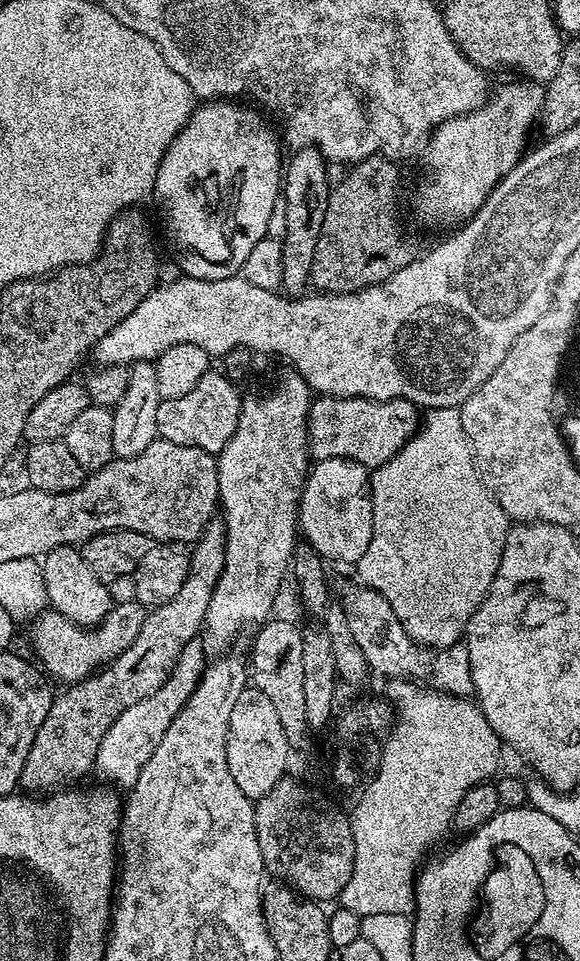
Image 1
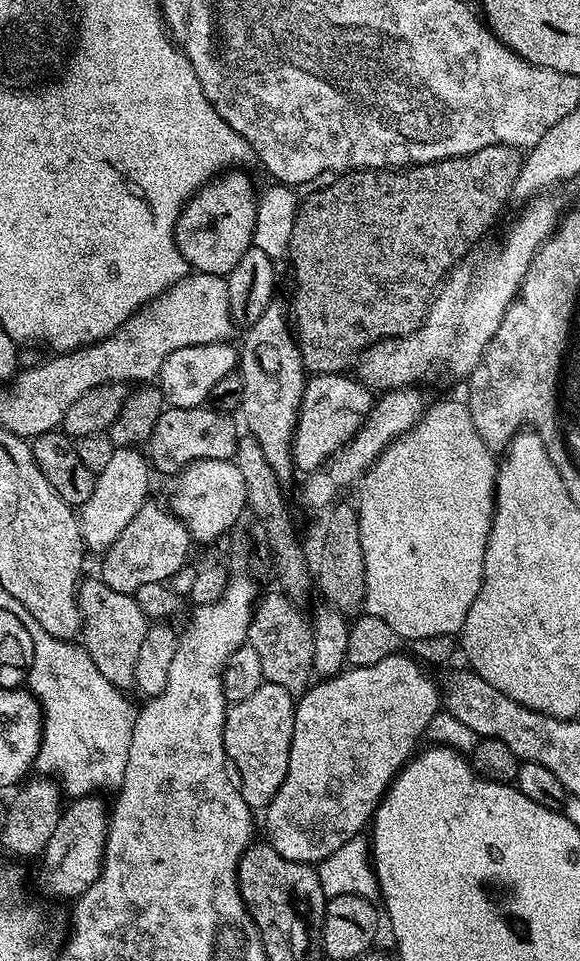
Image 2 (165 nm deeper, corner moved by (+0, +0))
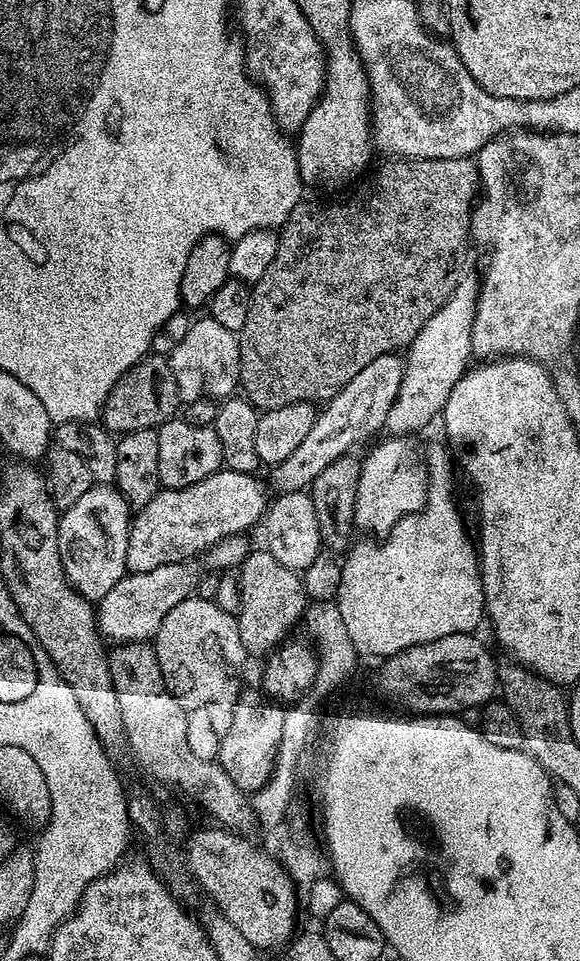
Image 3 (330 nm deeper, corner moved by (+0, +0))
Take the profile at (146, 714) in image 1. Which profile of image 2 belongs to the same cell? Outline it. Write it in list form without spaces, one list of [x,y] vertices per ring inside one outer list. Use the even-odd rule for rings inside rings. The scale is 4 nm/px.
[[[93,794],[71,801],[61,811],[58,827],[46,842],[40,864],[40,892],[56,900],[75,901],[98,878],[104,865],[104,847],[108,837],[109,805]]]

